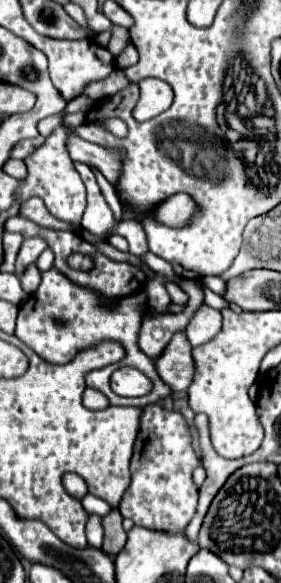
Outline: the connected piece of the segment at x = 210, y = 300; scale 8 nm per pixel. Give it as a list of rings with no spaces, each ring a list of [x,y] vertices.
[[[205,289],[205,305],[213,307],[213,309],[217,309],[217,311],[223,311],[225,307],[229,307],[229,303],[227,303],[227,301],[223,301],[217,293],[207,291],[207,289]]]

